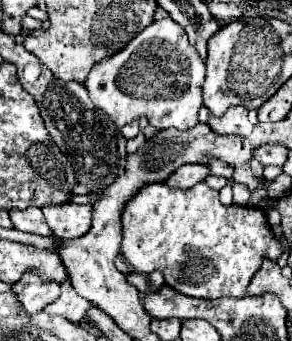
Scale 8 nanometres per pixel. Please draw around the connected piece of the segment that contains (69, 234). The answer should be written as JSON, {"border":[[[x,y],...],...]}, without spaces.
{"border":[[[76,203],[46,205],[42,207],[42,213],[52,233],[62,239],[74,239],[84,235],[90,229],[92,221],[92,205],[76,205]]]}

